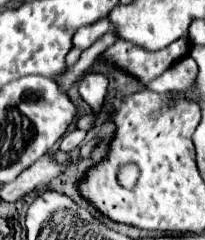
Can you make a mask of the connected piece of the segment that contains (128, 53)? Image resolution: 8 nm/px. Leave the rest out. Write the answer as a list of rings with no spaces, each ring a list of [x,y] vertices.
[[[120,39],[102,55],[102,59],[132,73],[142,83],[148,83],[150,79],[164,73],[176,59],[184,57],[186,53],[188,53],[188,41],[184,39],[178,39],[160,51],[146,51],[130,41]]]

